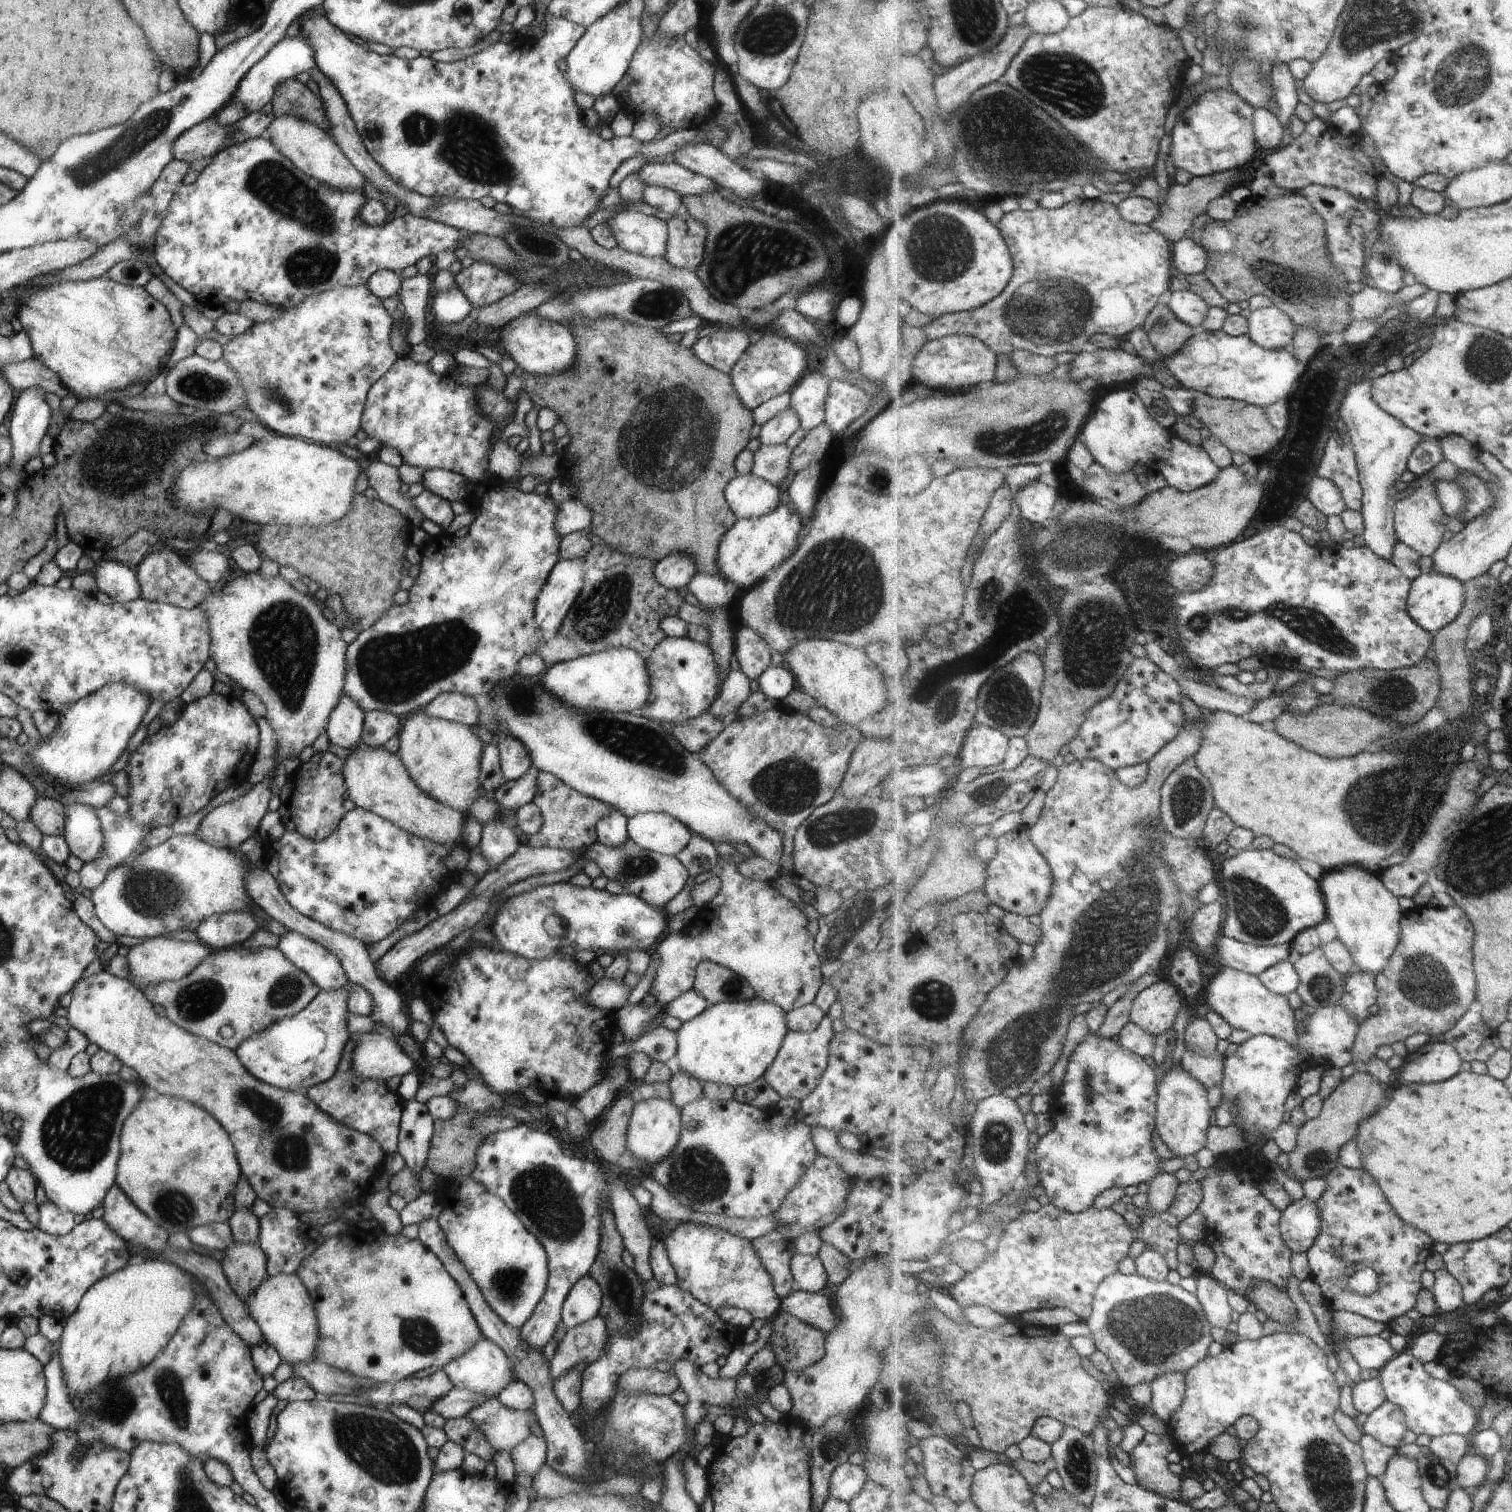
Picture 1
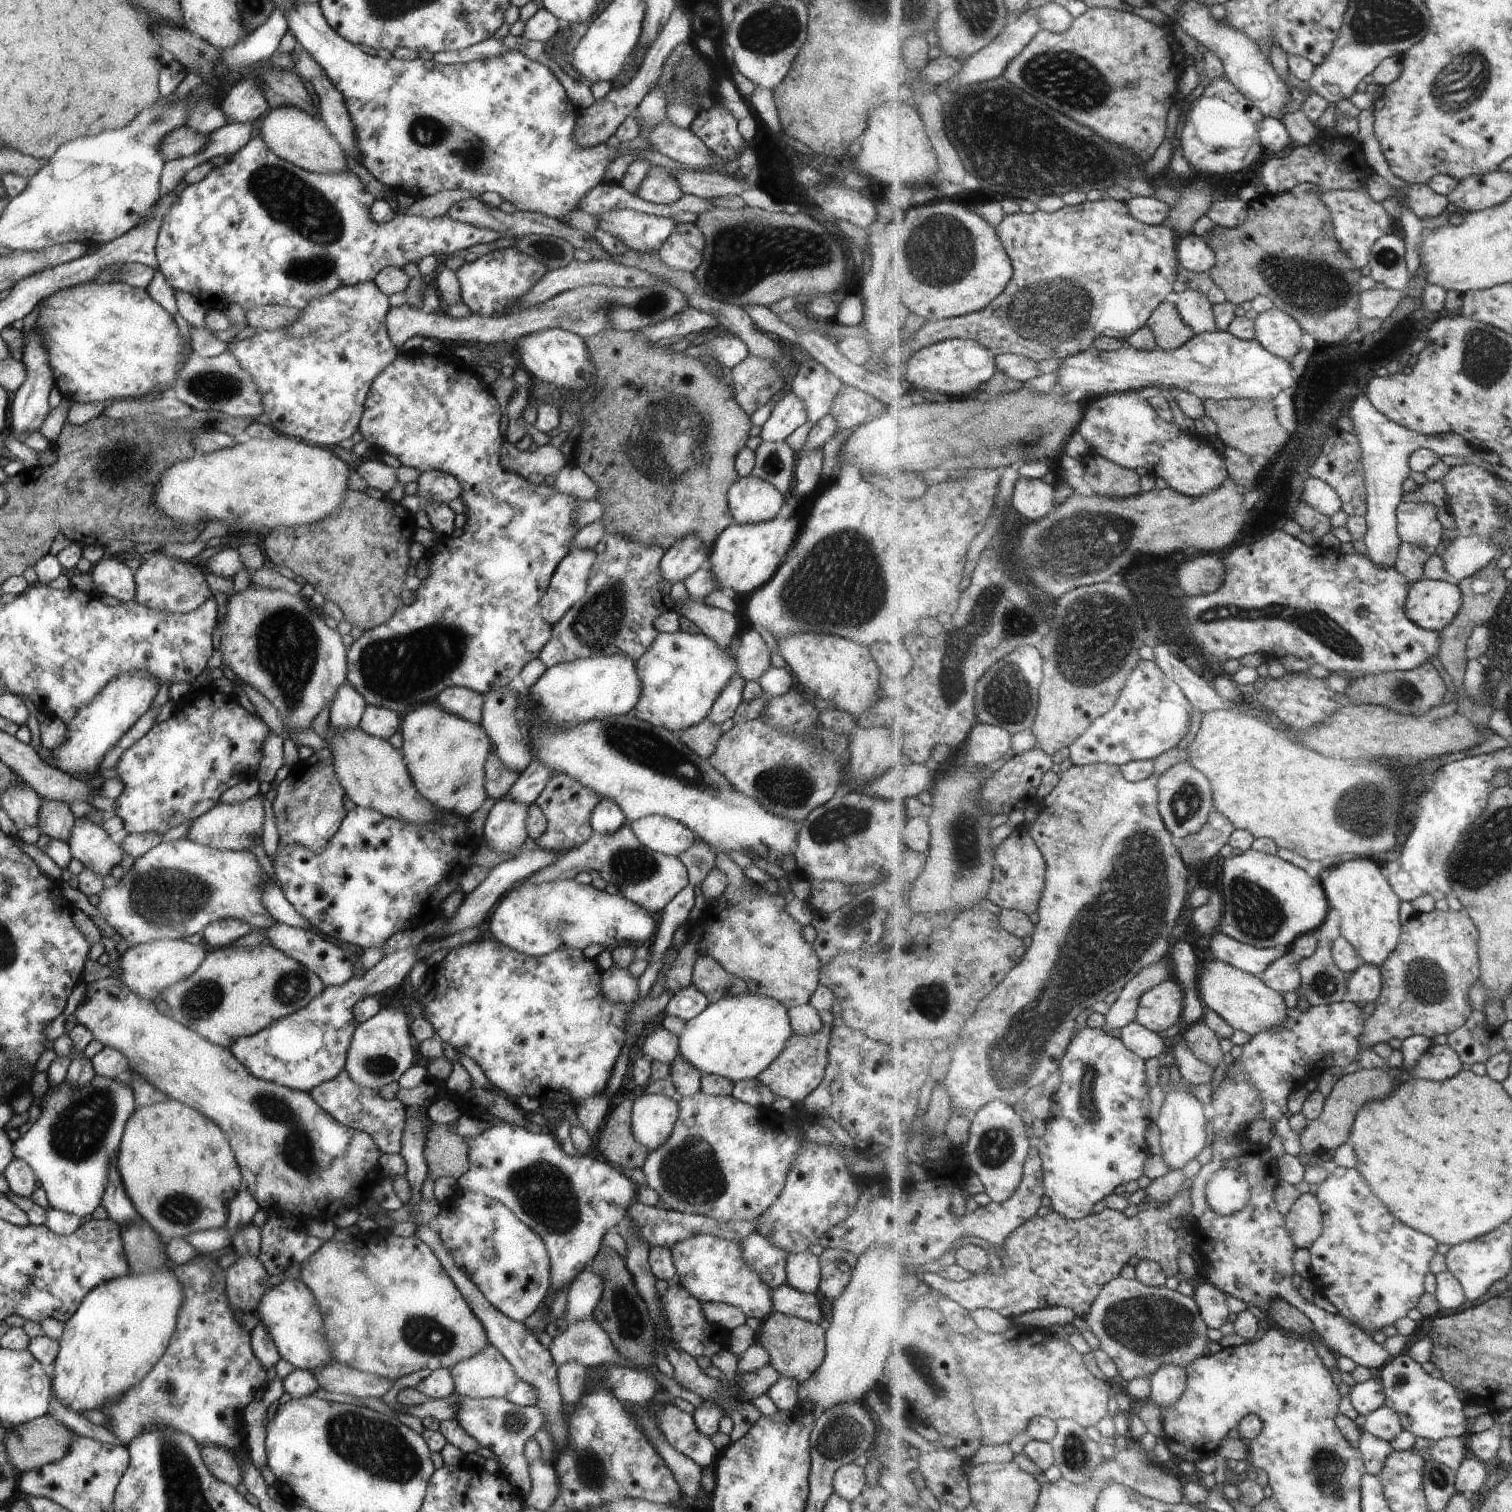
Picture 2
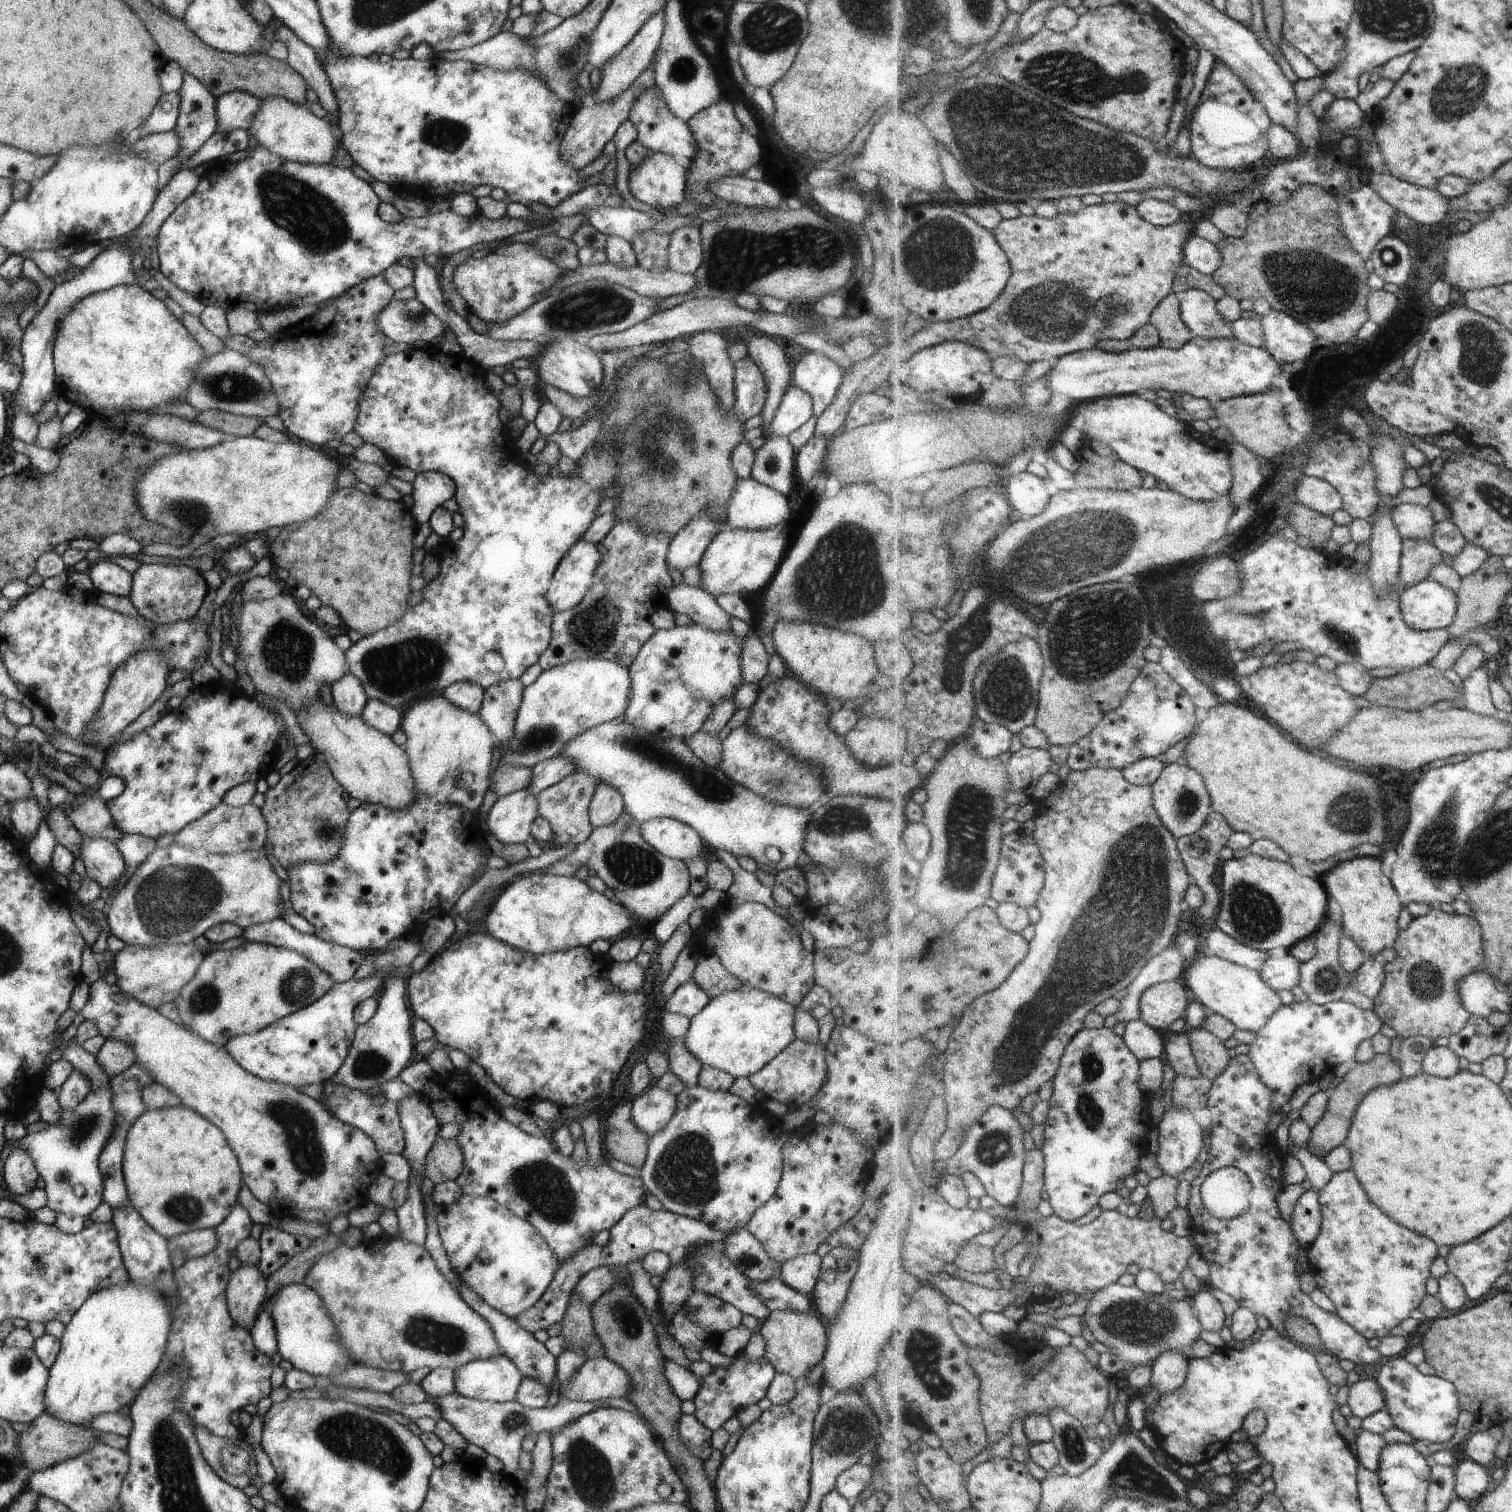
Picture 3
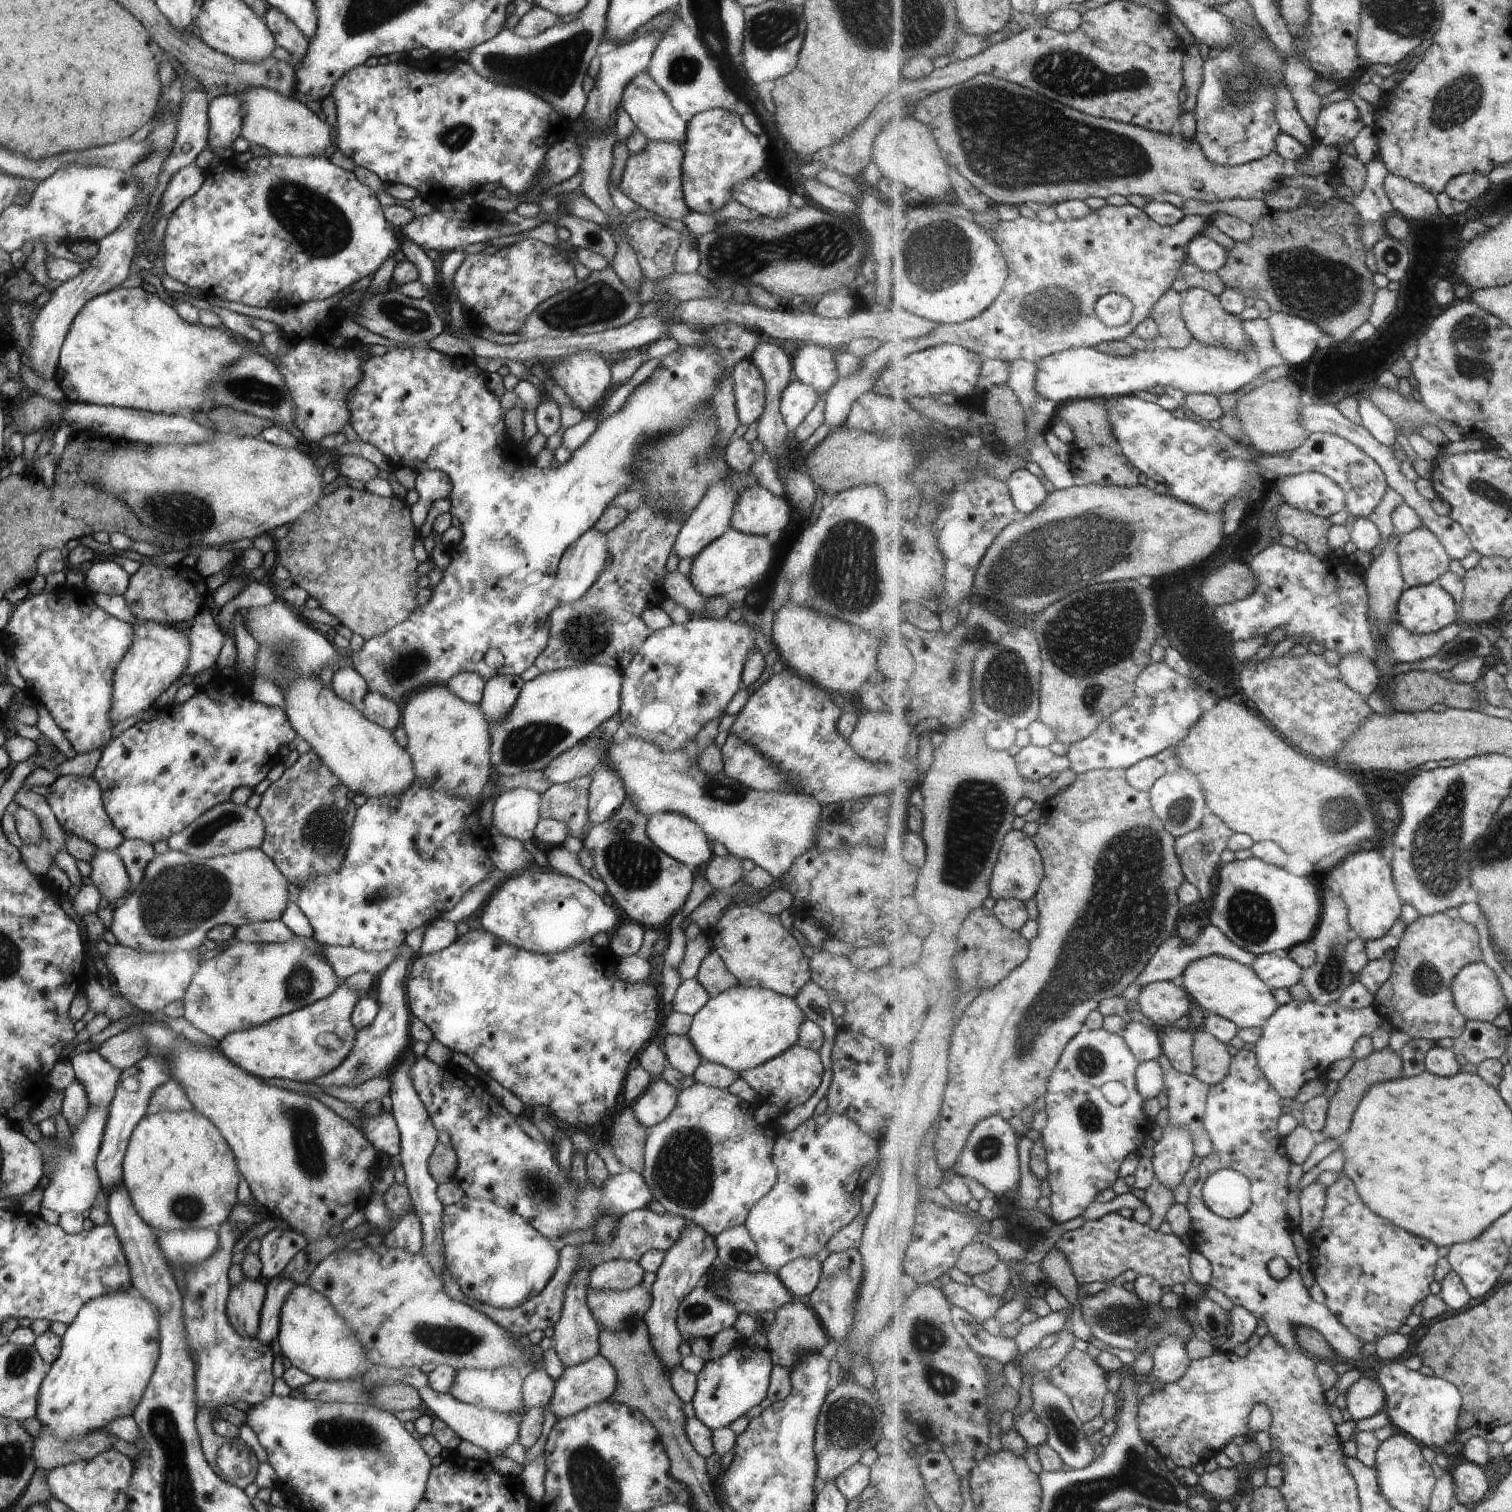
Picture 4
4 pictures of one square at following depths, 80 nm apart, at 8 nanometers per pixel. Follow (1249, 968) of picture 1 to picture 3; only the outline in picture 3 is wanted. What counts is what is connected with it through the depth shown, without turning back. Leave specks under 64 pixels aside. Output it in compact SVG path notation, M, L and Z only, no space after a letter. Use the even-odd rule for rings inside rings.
M1217 926L1211 927L1202 941L1204 944L1199 946L1200 953L1227 959L1235 964L1256 970L1259 974L1263 963L1269 955L1284 957L1290 954L1290 949L1283 948L1268 953L1255 950L1235 940L1232 936L1225 934L1225 932Z

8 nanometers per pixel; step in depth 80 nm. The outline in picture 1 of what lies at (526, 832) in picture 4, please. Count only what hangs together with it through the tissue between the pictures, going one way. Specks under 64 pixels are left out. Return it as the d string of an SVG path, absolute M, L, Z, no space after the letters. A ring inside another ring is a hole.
M499 807L498 815L482 826L480 841L478 842L477 846L479 847L483 858L487 860L489 869L496 867L500 862L503 862L510 854L513 854L513 852L515 852L515 849L520 844L519 838L517 836L521 834L521 830L518 827L516 810L517 809L506 809L503 807Z

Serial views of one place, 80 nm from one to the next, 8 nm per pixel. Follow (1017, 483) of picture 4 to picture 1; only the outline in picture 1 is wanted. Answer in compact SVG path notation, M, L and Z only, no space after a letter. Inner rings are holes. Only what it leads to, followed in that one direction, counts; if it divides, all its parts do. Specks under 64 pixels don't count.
M1033 481L1016 492L1016 503L1024 518L1033 524L1037 522L1043 526L1045 522L1053 519L1053 508L1057 502L1057 495L1059 495L1057 487Z

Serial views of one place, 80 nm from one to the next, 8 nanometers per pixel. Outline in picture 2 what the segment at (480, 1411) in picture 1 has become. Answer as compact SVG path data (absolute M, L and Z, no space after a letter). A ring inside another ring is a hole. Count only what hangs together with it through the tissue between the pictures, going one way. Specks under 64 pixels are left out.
M459 1397L451 1419L457 1422L470 1437L473 1437L479 1447L485 1446L501 1461L504 1466L503 1473L515 1488L518 1488L523 1494L529 1492L530 1476L523 1447L529 1437L533 1437L538 1430L544 1428L543 1413L537 1405L522 1407L505 1398Z

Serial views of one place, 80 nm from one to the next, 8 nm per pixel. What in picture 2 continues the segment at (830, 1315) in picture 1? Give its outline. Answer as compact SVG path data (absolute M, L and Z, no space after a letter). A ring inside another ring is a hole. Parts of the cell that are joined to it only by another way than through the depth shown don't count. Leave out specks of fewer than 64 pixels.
M785 1283L769 1290L771 1312L780 1312L787 1316L794 1316L817 1324L822 1319L819 1297L815 1298L813 1294L799 1292Z

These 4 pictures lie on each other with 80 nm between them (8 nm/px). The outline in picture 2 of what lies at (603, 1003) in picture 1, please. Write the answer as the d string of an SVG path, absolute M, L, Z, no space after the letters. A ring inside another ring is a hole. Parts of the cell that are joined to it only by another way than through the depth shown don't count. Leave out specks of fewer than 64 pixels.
M611 965L602 971L600 993L608 1000L616 1003L631 1003L638 996L638 978L633 977L626 968L615 968Z

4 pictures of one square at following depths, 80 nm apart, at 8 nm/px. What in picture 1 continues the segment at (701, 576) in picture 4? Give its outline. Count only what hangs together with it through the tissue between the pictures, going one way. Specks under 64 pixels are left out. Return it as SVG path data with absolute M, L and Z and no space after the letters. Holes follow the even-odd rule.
M780 503L766 515L752 519L736 519L720 536L716 546L716 570L727 580L727 586L743 592L757 584L793 552L802 530L799 515L793 514Z

